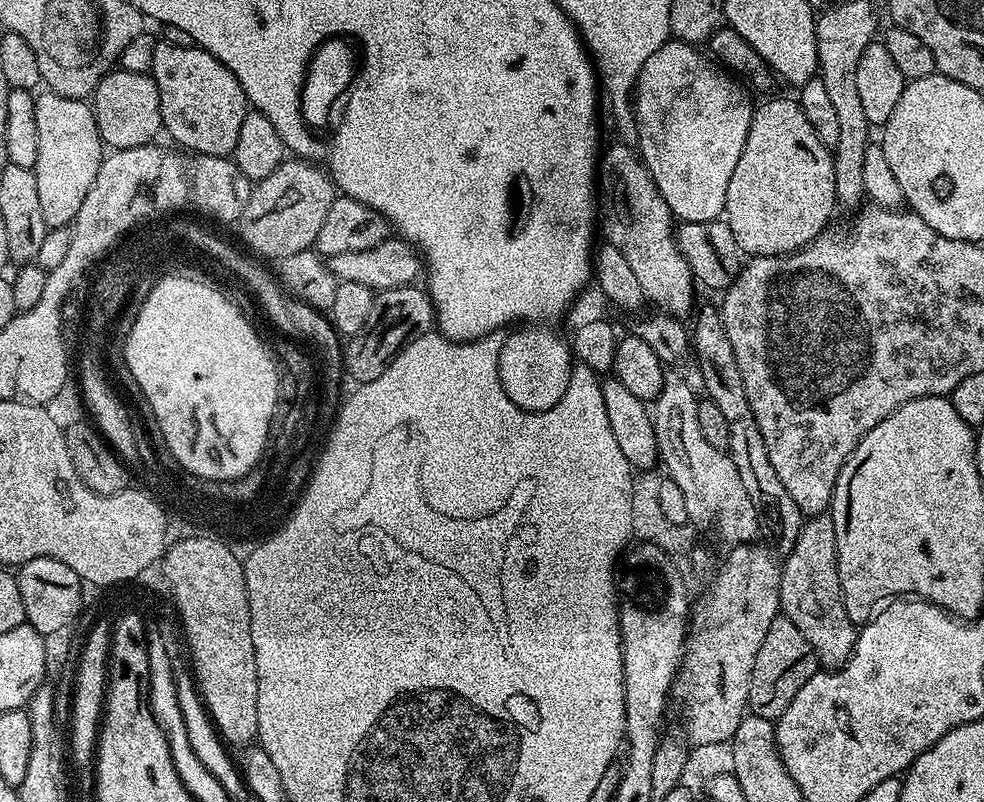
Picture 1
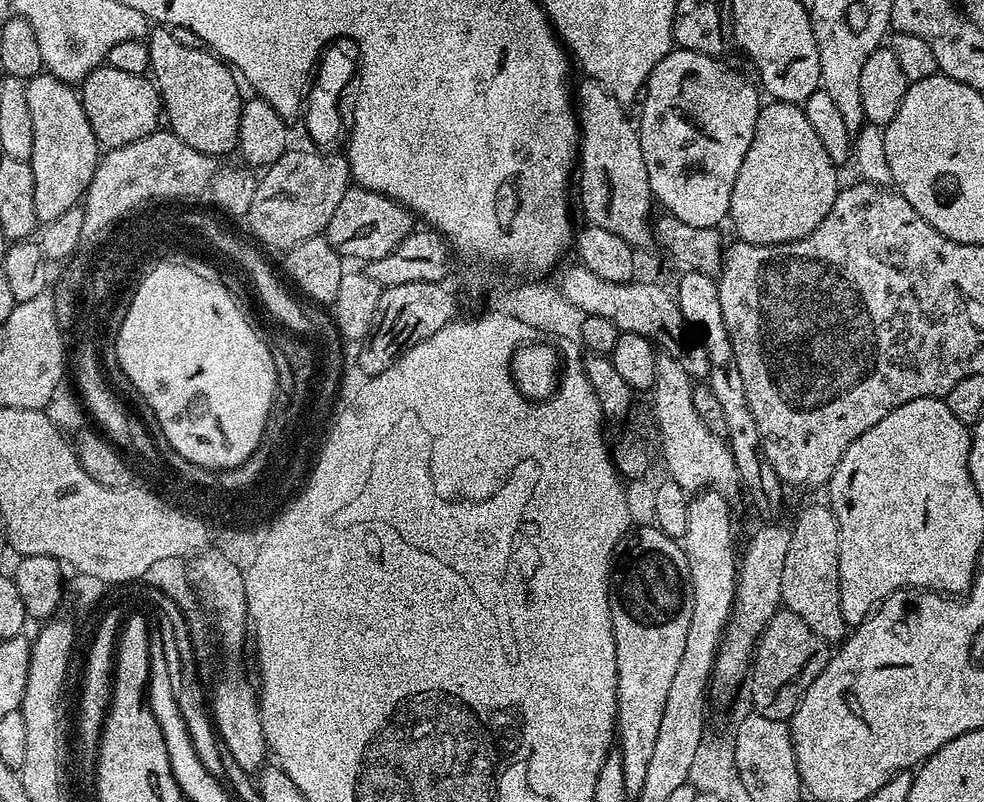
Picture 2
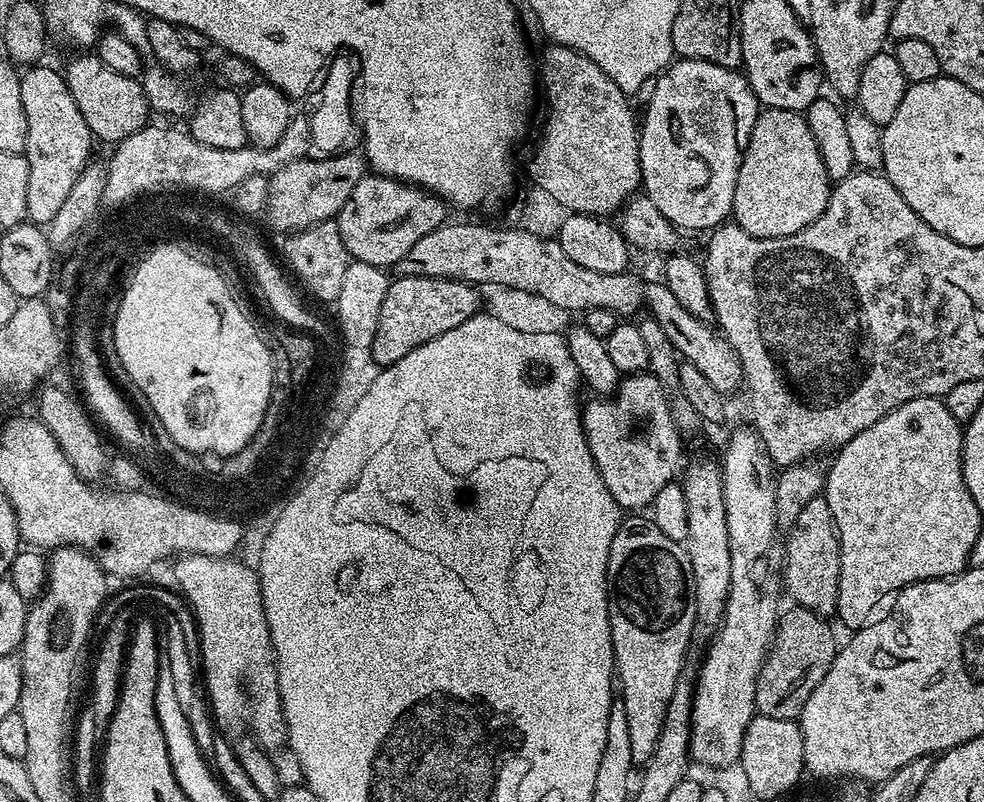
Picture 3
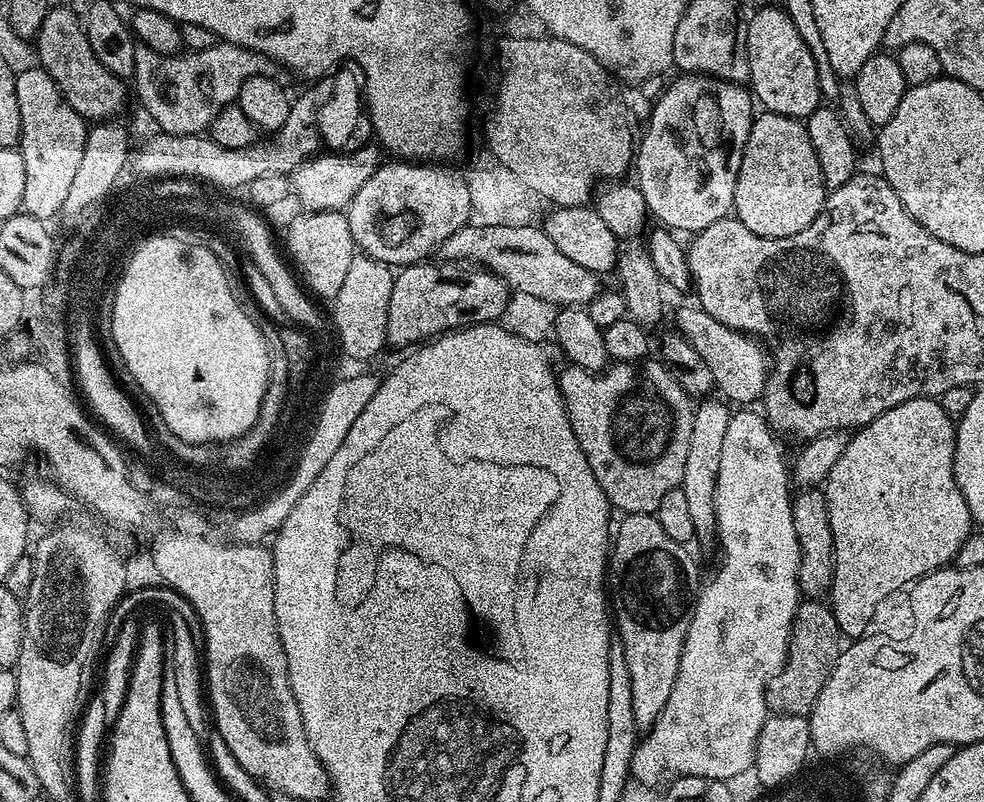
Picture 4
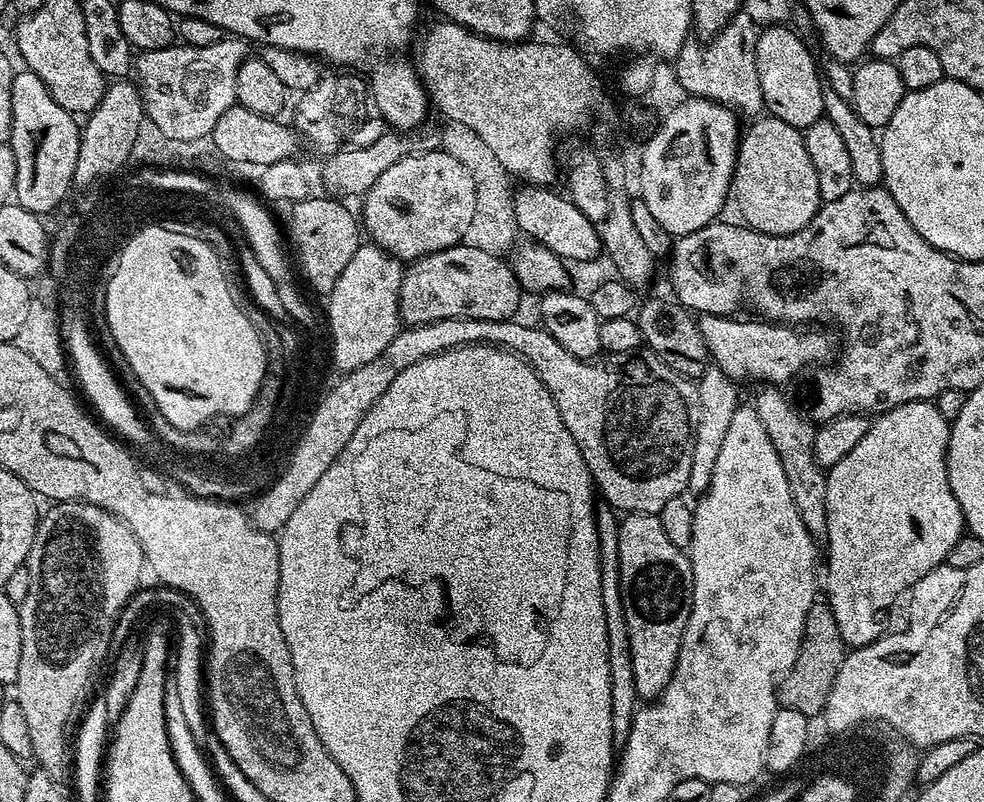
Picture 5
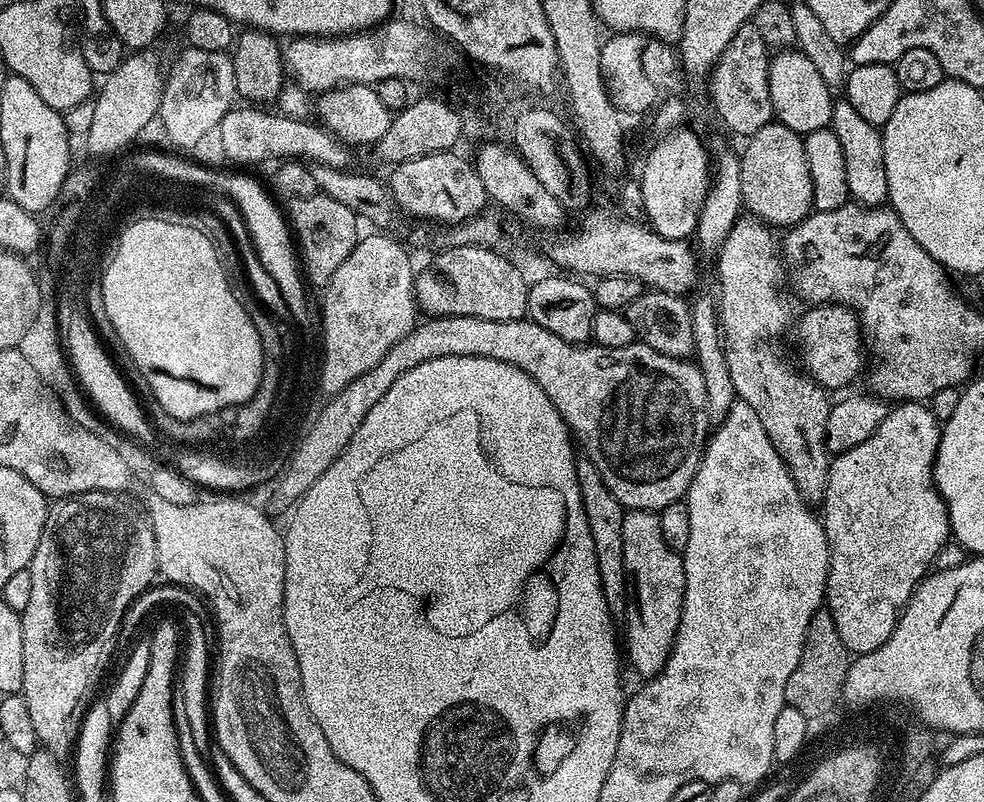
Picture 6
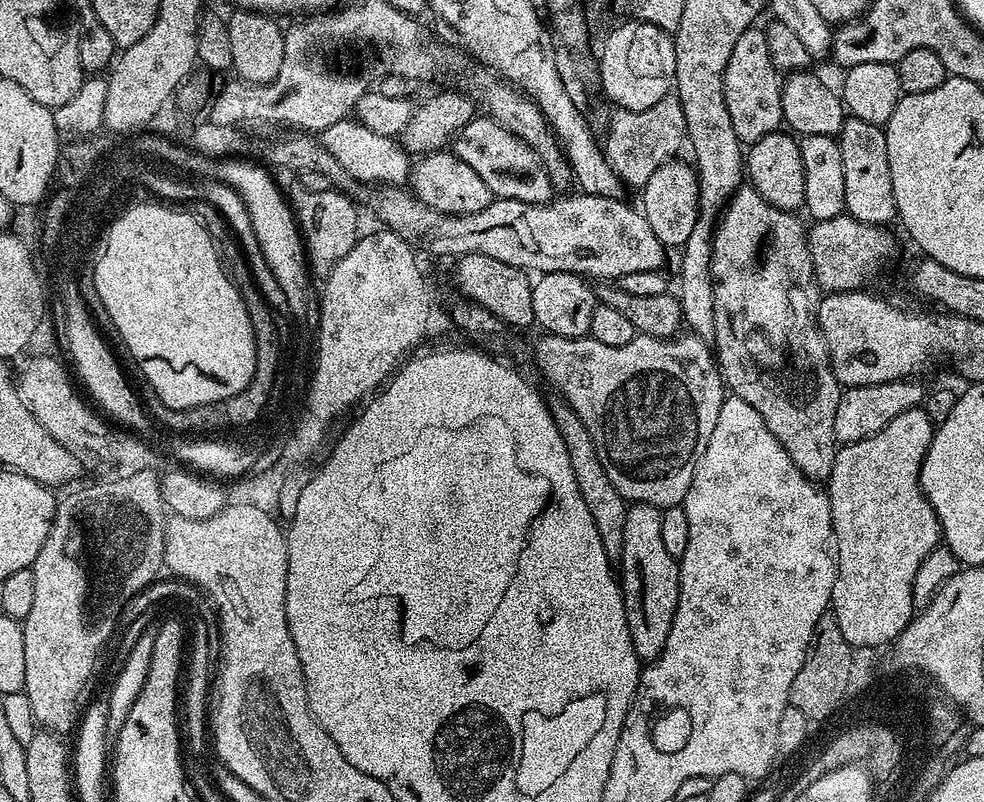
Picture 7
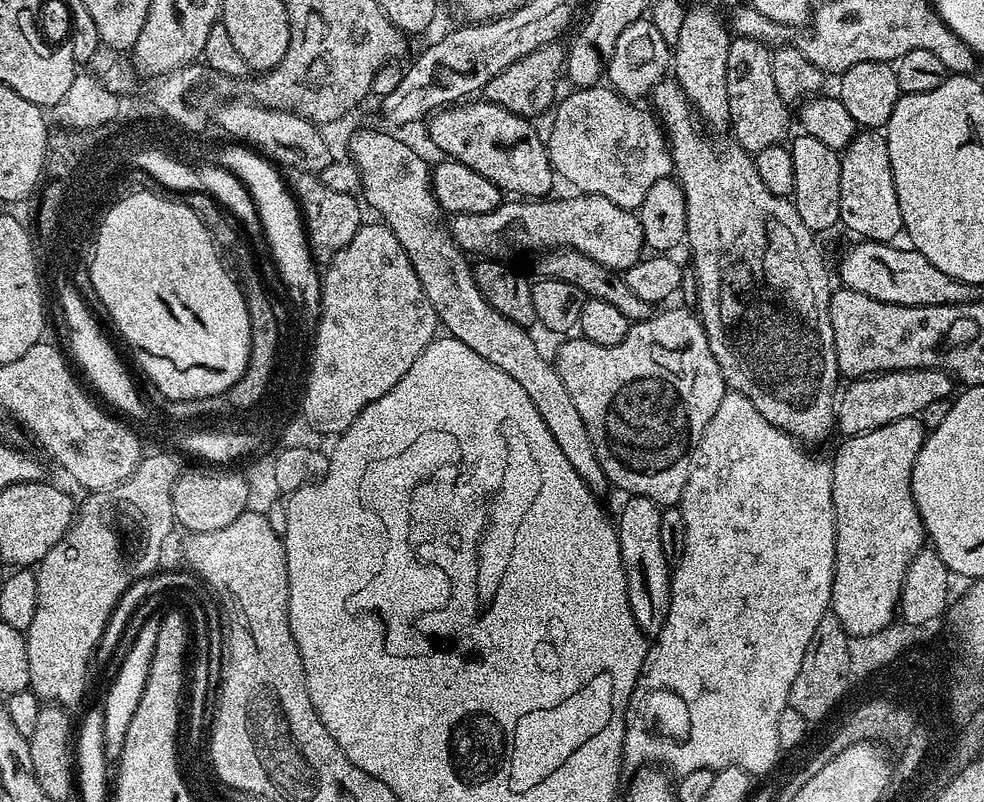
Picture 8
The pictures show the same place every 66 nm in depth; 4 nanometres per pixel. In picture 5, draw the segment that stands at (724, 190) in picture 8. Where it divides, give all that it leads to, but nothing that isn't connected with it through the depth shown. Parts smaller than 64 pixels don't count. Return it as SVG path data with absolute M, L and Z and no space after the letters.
M764 386L756 396L754 407L758 418L762 418L762 426L766 426L766 434L770 434L770 442L782 462L782 470L786 470L786 482L790 482L790 494L794 498L794 507L798 509L798 518L806 526L813 538L827 537L826 530L826 472L814 458L814 438L817 425L807 415L804 416L780 393L776 386Z

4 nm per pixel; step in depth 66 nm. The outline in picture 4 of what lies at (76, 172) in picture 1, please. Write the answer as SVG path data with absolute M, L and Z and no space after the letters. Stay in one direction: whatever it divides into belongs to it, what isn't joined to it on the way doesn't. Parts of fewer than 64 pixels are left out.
M33 66L33 68L19 69L16 72L16 93L18 94L18 114L22 114L22 130L20 131L20 143L18 147L22 154L22 162L26 162L26 191L22 194L22 202L24 203L23 211L27 212L29 216L48 222L51 221L51 216L54 216L54 218L60 216L62 202L66 202L66 197L70 194L70 185L74 182L74 174L78 171L78 165L82 158L82 150L86 146L89 125L64 101L64 96L58 90L54 78L50 78L50 74L42 67Z

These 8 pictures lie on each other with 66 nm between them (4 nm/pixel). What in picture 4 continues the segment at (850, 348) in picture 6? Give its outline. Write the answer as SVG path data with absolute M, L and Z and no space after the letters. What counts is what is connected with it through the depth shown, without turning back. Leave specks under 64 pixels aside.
M699 306L678 309L675 327L691 342L694 350L698 350L702 362L710 366L710 374L714 374L719 395L725 401L733 405L736 403L736 406L752 406L755 400L757 403L763 397L764 384L770 371L770 356L765 345L755 336L722 326L718 318L710 318L710 314L706 314L706 310Z

